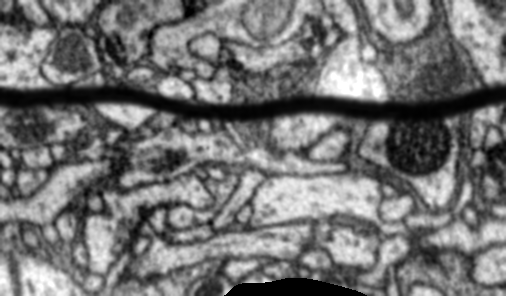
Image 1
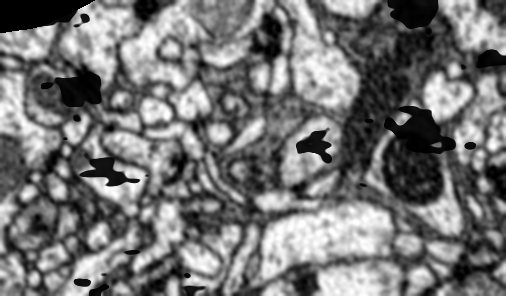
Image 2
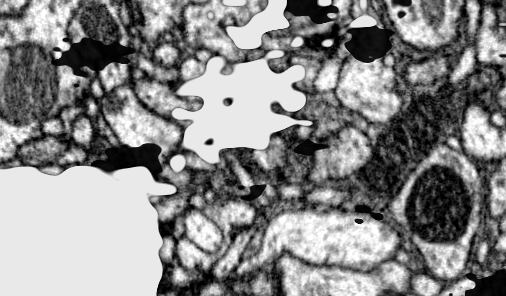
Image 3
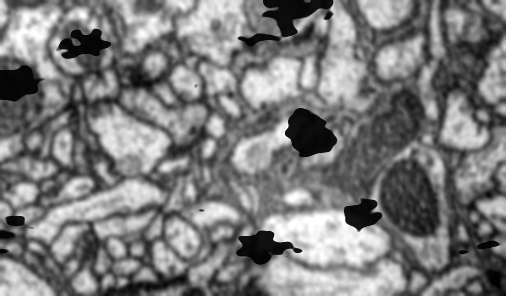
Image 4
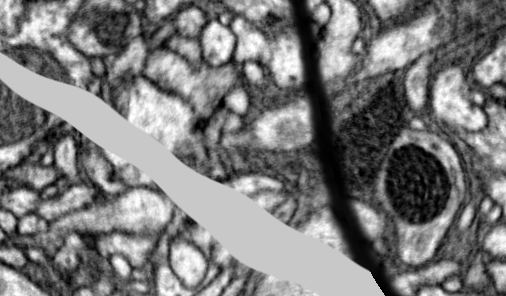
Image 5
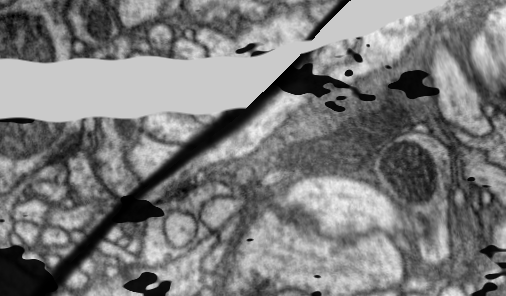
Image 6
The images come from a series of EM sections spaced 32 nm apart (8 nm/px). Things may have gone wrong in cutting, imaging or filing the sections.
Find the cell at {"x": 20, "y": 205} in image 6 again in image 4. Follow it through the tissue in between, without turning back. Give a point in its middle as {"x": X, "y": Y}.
{"x": 25, "y": 193}

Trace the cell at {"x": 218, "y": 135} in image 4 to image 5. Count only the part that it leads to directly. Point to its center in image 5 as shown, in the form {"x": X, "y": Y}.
{"x": 239, "y": 102}

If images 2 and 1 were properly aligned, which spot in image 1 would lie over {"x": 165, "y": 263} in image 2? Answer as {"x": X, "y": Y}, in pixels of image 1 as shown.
{"x": 154, "y": 192}

